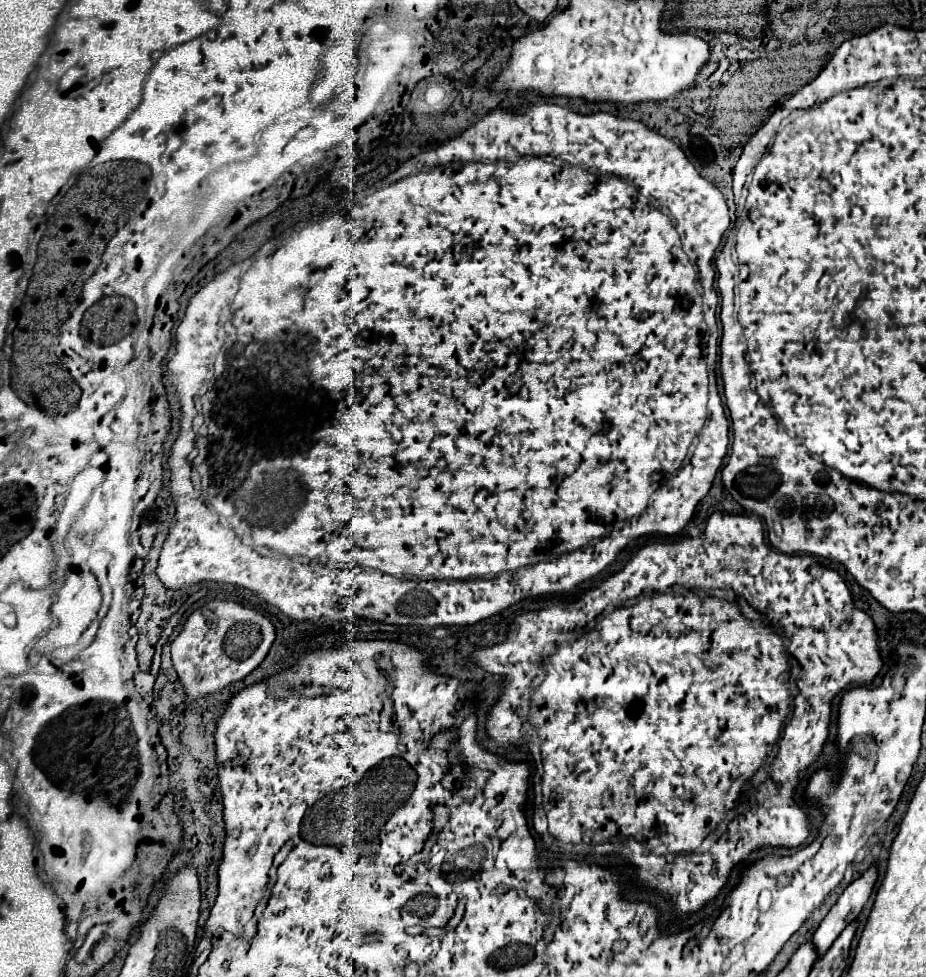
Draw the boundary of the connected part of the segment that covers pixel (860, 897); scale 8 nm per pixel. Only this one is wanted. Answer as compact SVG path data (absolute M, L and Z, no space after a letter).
M870 867L860 879L852 881L844 893L840 895L840 899L836 901L836 905L828 911L828 915L824 917L824 921L820 923L820 927L816 929L814 937L812 937L812 945L818 953L818 957L822 957L830 945L838 939L838 935L858 917L858 913L862 911L862 907L866 905L870 891L874 887L878 873L874 867Z

